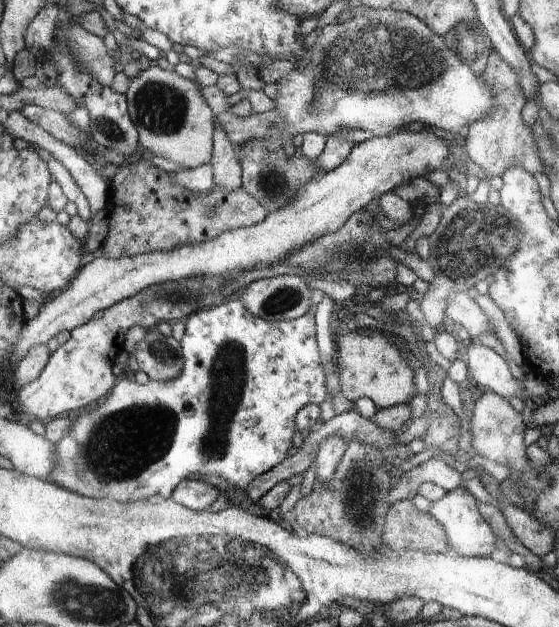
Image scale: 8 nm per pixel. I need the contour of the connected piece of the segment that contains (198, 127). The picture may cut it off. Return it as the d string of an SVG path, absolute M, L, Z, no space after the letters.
M152 62L148 69L140 70L130 79L125 94L130 118L138 131L138 143L153 153L156 161L172 169L181 166L187 170L210 163L215 117L194 82L177 74L172 67L166 70Z

